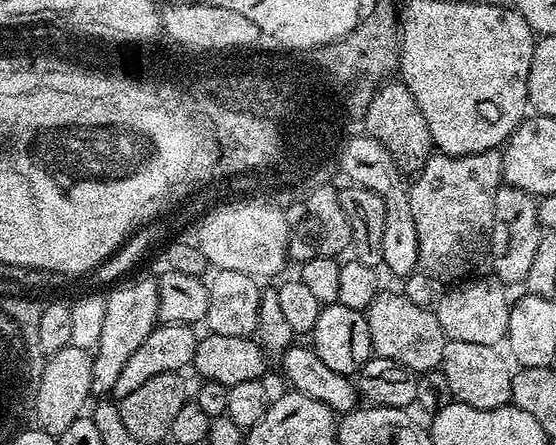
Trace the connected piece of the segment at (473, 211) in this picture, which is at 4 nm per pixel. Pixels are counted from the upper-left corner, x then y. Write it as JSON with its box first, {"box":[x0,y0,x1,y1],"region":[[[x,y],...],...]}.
{"box":[410,149,504,283],"region":[[[488,149],[484,153],[475,153],[469,157],[450,157],[433,155],[423,169],[420,177],[410,185],[410,207],[414,211],[414,227],[418,231],[418,265],[432,277],[440,281],[456,283],[467,278],[468,273],[480,260],[485,260],[490,249],[490,238],[496,228],[494,219],[494,199],[500,190],[504,172],[500,153]]]}

